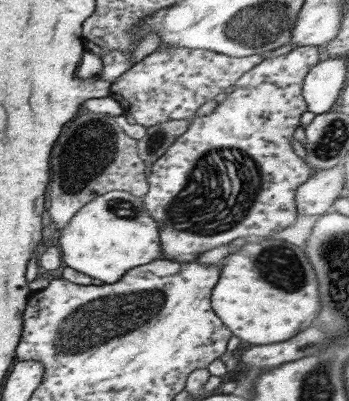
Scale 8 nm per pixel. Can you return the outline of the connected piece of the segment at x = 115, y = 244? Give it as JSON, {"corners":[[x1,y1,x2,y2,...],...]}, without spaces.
{"corners":[[110,191,93,199,60,231,59,244,67,266,94,277,100,283,117,283,133,268,163,257,157,222,145,200,128,191]]}

